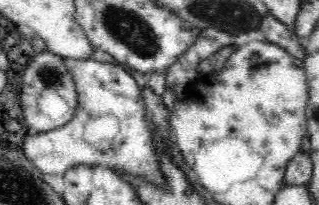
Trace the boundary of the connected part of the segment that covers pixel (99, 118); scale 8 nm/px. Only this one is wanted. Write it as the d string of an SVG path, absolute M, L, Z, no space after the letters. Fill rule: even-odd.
M62 57L77 91L77 112L74 119L64 127L34 135L26 135L22 141L22 151L26 159L40 171L58 175L66 173L74 163L100 165L120 173L135 173L146 181L158 181L160 170L153 156L153 144L145 117L144 100L140 97L140 85L122 64L94 61L90 58L72 59Z

